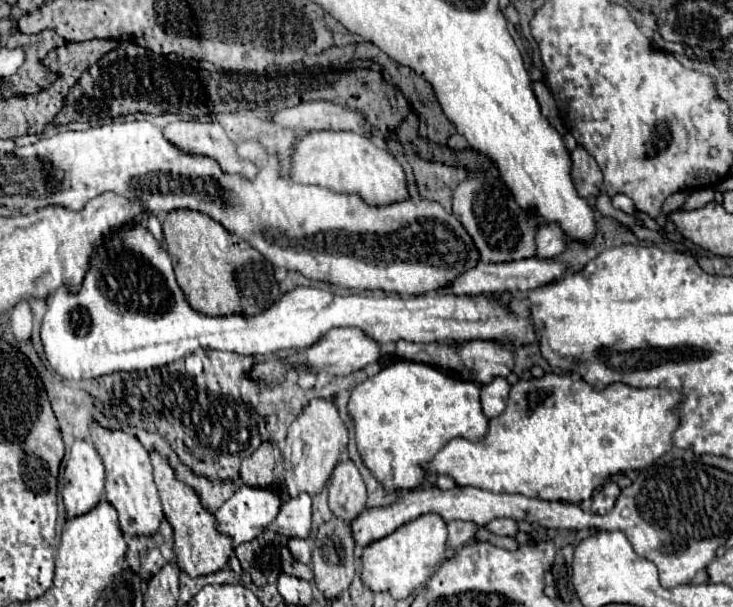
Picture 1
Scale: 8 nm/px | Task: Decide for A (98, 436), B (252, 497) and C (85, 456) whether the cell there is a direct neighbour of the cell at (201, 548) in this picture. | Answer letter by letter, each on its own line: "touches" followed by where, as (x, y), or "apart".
A: touches (156, 486)
B: touches (221, 532)
C: apart

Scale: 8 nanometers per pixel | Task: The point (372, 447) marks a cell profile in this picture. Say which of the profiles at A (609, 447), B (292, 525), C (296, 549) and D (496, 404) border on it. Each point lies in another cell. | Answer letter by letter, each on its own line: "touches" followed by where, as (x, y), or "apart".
A: touches (453, 438)
B: apart
C: apart
D: touches (481, 405)

